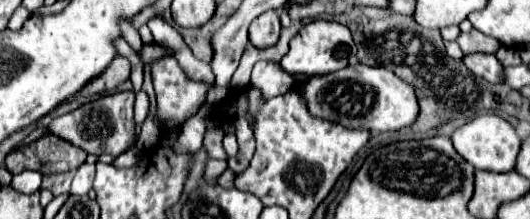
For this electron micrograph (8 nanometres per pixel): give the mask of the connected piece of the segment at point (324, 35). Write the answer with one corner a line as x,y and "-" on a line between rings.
313,19
301,27
301,31
291,39
289,53
281,59
281,67
287,73
305,73
305,75
327,75
349,65
349,57
357,53
351,31
337,21

